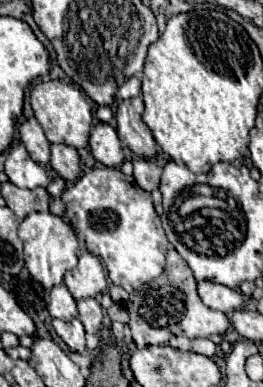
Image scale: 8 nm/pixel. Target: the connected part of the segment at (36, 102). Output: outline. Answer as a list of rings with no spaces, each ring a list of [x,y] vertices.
[[[63,80],[39,82],[31,90],[31,108],[35,112],[37,122],[45,130],[45,136],[49,142],[63,142],[63,144],[69,144],[77,150],[87,146],[89,130],[91,130],[91,122],[93,122],[93,112],[91,112],[89,102],[85,100],[85,96],[81,94],[81,90],[77,86],[71,86]]]

